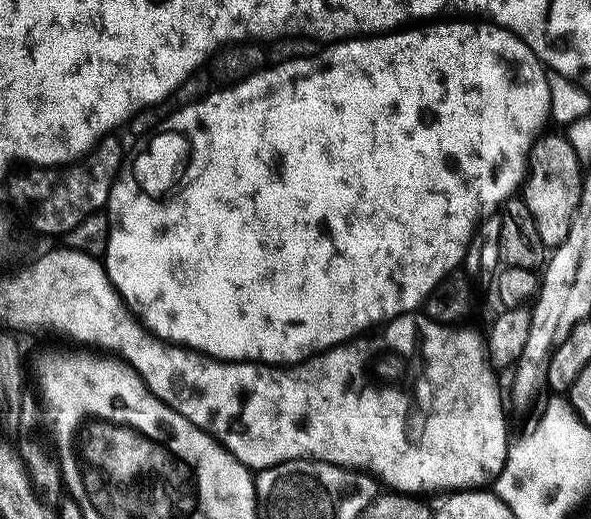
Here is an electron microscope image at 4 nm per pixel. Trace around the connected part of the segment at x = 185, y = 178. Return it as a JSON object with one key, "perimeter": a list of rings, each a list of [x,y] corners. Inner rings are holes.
{"perimeter":[[[452,17],[452,20],[450,20],[450,21],[449,21],[449,23],[440,23],[440,22],[444,22],[444,21],[428,21],[428,22],[425,22],[425,23],[424,23],[424,24],[423,24],[423,25],[412,25],[412,26],[409,26],[409,27],[408,27],[408,28],[407,28],[407,29],[397,29],[397,30],[395,30],[395,31],[389,31],[389,32],[387,32],[387,33],[385,33],[385,34],[382,34],[382,35],[370,35],[370,36],[367,36],[367,37],[349,37],[349,38],[346,38],[346,39],[342,39],[342,40],[339,40],[339,41],[336,41],[336,42],[333,42],[333,43],[332,43],[332,44],[331,44],[331,45],[328,45],[328,46],[325,46],[325,47],[328,47],[328,48],[326,48],[326,49],[325,49],[325,51],[324,51],[324,48],[323,48],[323,49],[320,49],[320,50],[317,50],[317,52],[316,52],[316,54],[314,54],[314,55],[308,55],[308,56],[307,56],[307,57],[305,57],[305,58],[304,58],[304,59],[285,59],[285,60],[283,60],[283,61],[276,61],[276,62],[273,62],[273,63],[272,63],[272,64],[271,64],[271,65],[268,65],[268,66],[265,66],[265,68],[264,68],[264,70],[263,70],[263,71],[259,71],[259,72],[258,72],[258,73],[254,73],[254,74],[253,74],[253,75],[251,75],[251,76],[250,76],[250,78],[249,78],[249,79],[241,79],[241,80],[239,80],[239,81],[236,81],[236,82],[233,82],[233,83],[232,83],[232,84],[231,84],[231,85],[224,85],[224,86],[221,86],[221,87],[224,87],[224,88],[222,88],[222,89],[221,89],[221,91],[215,91],[215,89],[212,89],[212,90],[209,90],[209,91],[208,91],[208,92],[207,92],[207,94],[205,94],[205,95],[204,95],[204,96],[203,96],[203,97],[201,97],[201,98],[199,98],[199,99],[197,99],[197,100],[196,100],[196,102],[195,102],[195,103],[185,103],[185,104],[184,104],[184,106],[183,106],[183,107],[177,107],[177,108],[176,108],[176,110],[175,110],[175,111],[173,111],[173,112],[171,112],[171,114],[169,114],[169,115],[168,115],[168,116],[167,116],[167,117],[164,117],[164,118],[168,118],[168,119],[164,119],[164,118],[161,118],[161,119],[160,119],[160,120],[159,120],[159,123],[158,123],[158,126],[157,126],[157,127],[156,127],[156,128],[155,128],[155,130],[153,130],[153,131],[152,131],[152,132],[151,132],[151,133],[149,133],[149,134],[147,134],[147,135],[145,135],[145,136],[143,136],[143,138],[141,138],[141,139],[140,139],[140,140],[139,140],[139,142],[137,142],[137,143],[140,143],[140,144],[138,144],[138,145],[137,145],[137,147],[136,147],[136,148],[134,148],[134,149],[133,149],[133,151],[132,151],[132,148],[131,148],[131,150],[129,150],[129,151],[128,151],[128,152],[127,152],[127,155],[126,155],[126,158],[125,158],[125,160],[124,160],[124,162],[123,162],[123,164],[122,164],[122,170],[121,170],[121,172],[120,172],[120,174],[119,174],[119,176],[118,176],[118,177],[117,177],[117,178],[116,178],[116,179],[115,179],[115,180],[114,180],[114,182],[112,182],[112,188],[111,188],[111,189],[110,189],[110,193],[109,193],[109,194],[108,194],[108,206],[107,206],[107,208],[106,208],[106,214],[107,214],[107,217],[108,217],[108,240],[107,240],[107,241],[106,241],[106,249],[105,249],[105,250],[104,250],[104,254],[103,254],[103,256],[102,256],[102,262],[103,262],[103,264],[104,264],[104,272],[106,272],[106,273],[107,273],[107,274],[108,274],[108,280],[109,280],[109,282],[111,282],[111,283],[112,283],[112,288],[113,288],[113,290],[115,290],[115,291],[116,291],[116,292],[117,292],[117,294],[119,294],[119,295],[120,295],[120,298],[121,298],[121,299],[122,299],[122,300],[123,300],[123,301],[124,301],[124,303],[125,303],[125,304],[126,304],[126,306],[127,306],[127,308],[128,308],[128,310],[129,310],[129,312],[131,312],[131,314],[132,314],[132,315],[134,315],[134,316],[135,316],[135,317],[136,317],[136,319],[137,319],[137,320],[139,320],[139,322],[140,322],[140,323],[141,323],[141,324],[143,324],[143,326],[144,326],[144,327],[145,327],[145,328],[147,328],[147,330],[148,330],[148,331],[149,331],[149,332],[151,332],[151,334],[152,334],[152,335],[154,335],[154,336],[155,336],[155,337],[156,337],[156,338],[157,338],[157,339],[159,339],[159,340],[161,340],[161,341],[163,341],[163,342],[165,342],[165,343],[167,343],[167,344],[169,344],[169,345],[183,345],[183,346],[184,346],[184,347],[185,347],[185,348],[188,348],[188,349],[191,349],[191,350],[192,350],[192,351],[193,351],[193,352],[197,352],[197,353],[203,353],[203,354],[204,354],[204,355],[206,355],[206,356],[208,356],[208,357],[211,357],[211,358],[214,358],[214,359],[219,359],[219,360],[221,360],[221,361],[223,361],[223,362],[225,362],[225,363],[266,363],[266,364],[269,364],[269,365],[295,365],[295,364],[297,364],[297,363],[304,363],[304,362],[305,362],[305,361],[306,361],[306,360],[308,360],[308,359],[311,359],[311,358],[312,358],[312,356],[314,356],[314,355],[320,355],[320,354],[322,354],[322,353],[323,353],[323,352],[324,352],[324,351],[328,351],[328,350],[329,350],[329,349],[331,349],[331,348],[332,348],[332,347],[339,347],[339,346],[340,346],[340,344],[341,344],[341,343],[347,343],[347,342],[348,342],[348,340],[350,340],[350,339],[354,339],[354,338],[357,338],[357,337],[360,337],[360,336],[363,336],[363,335],[364,335],[364,334],[365,334],[365,332],[367,332],[367,331],[368,331],[368,330],[369,330],[369,329],[376,329],[376,328],[379,328],[379,327],[380,327],[380,326],[381,326],[381,325],[383,325],[383,324],[385,324],[385,323],[389,323],[389,321],[390,321],[390,320],[392,320],[392,319],[396,319],[396,318],[397,318],[397,317],[398,317],[398,316],[399,316],[399,315],[411,315],[411,314],[413,314],[413,313],[416,313],[416,312],[419,312],[419,311],[420,311],[420,310],[421,310],[421,308],[423,308],[423,307],[424,307],[424,306],[425,306],[425,304],[427,304],[427,301],[428,301],[428,296],[429,296],[429,295],[431,295],[431,294],[432,294],[432,292],[433,292],[433,291],[435,291],[435,290],[436,290],[436,288],[437,288],[437,287],[439,287],[439,286],[440,286],[440,284],[441,284],[441,283],[443,283],[443,282],[444,282],[444,280],[445,280],[445,279],[447,279],[447,278],[448,278],[448,276],[449,276],[449,275],[451,275],[451,274],[453,274],[453,272],[455,272],[455,271],[456,271],[456,270],[457,270],[457,268],[459,268],[459,267],[456,267],[456,266],[458,266],[458,265],[459,265],[459,263],[460,263],[460,262],[461,262],[461,264],[463,264],[463,263],[464,263],[464,262],[465,262],[465,259],[466,259],[466,256],[467,256],[467,247],[468,247],[468,246],[469,246],[469,245],[470,245],[470,243],[471,243],[471,239],[472,239],[472,234],[474,234],[474,233],[475,233],[475,231],[476,231],[476,227],[477,227],[477,226],[479,226],[479,224],[480,224],[480,221],[481,221],[481,219],[482,219],[482,218],[484,218],[484,216],[486,216],[486,215],[488,215],[488,214],[489,214],[489,213],[492,213],[492,212],[495,212],[495,211],[496,211],[496,210],[497,210],[497,208],[499,208],[499,207],[500,207],[500,206],[501,206],[501,205],[503,205],[503,204],[505,204],[505,203],[507,203],[507,202],[508,202],[508,200],[509,200],[509,199],[511,199],[511,198],[513,198],[513,196],[515,196],[515,195],[516,195],[516,194],[517,194],[517,192],[519,192],[519,191],[520,191],[520,190],[521,190],[521,187],[522,187],[522,184],[523,184],[523,181],[524,181],[524,177],[525,177],[525,174],[526,174],[526,172],[527,172],[527,169],[528,169],[528,154],[529,154],[529,152],[531,152],[531,151],[532,151],[532,145],[533,145],[533,143],[535,143],[535,142],[536,142],[536,140],[537,140],[537,138],[538,138],[538,136],[539,136],[539,135],[540,135],[540,134],[541,134],[541,132],[543,132],[543,131],[544,131],[544,130],[545,130],[545,127],[544,127],[544,122],[546,122],[546,123],[548,123],[548,122],[549,122],[549,119],[550,119],[550,113],[551,113],[551,103],[550,103],[550,87],[549,87],[549,85],[548,85],[548,71],[547,71],[547,70],[546,70],[546,68],[545,68],[545,66],[544,66],[544,64],[543,64],[543,63],[541,63],[541,61],[540,61],[540,58],[538,58],[538,56],[537,56],[537,55],[535,55],[535,53],[533,53],[533,52],[532,52],[532,50],[531,50],[531,49],[530,49],[530,45],[526,45],[526,41],[522,41],[522,40],[521,40],[521,39],[520,39],[520,38],[519,38],[519,37],[518,37],[518,36],[517,36],[517,35],[515,35],[515,34],[514,34],[514,33],[510,33],[510,32],[509,32],[509,31],[507,31],[507,30],[506,30],[506,29],[505,29],[505,27],[497,27],[497,26],[496,26],[496,24],[495,24],[495,23],[490,23],[490,22],[487,22],[487,21],[473,21],[473,20],[472,20],[472,19],[471,19],[471,18],[468,18],[468,17]]]}

